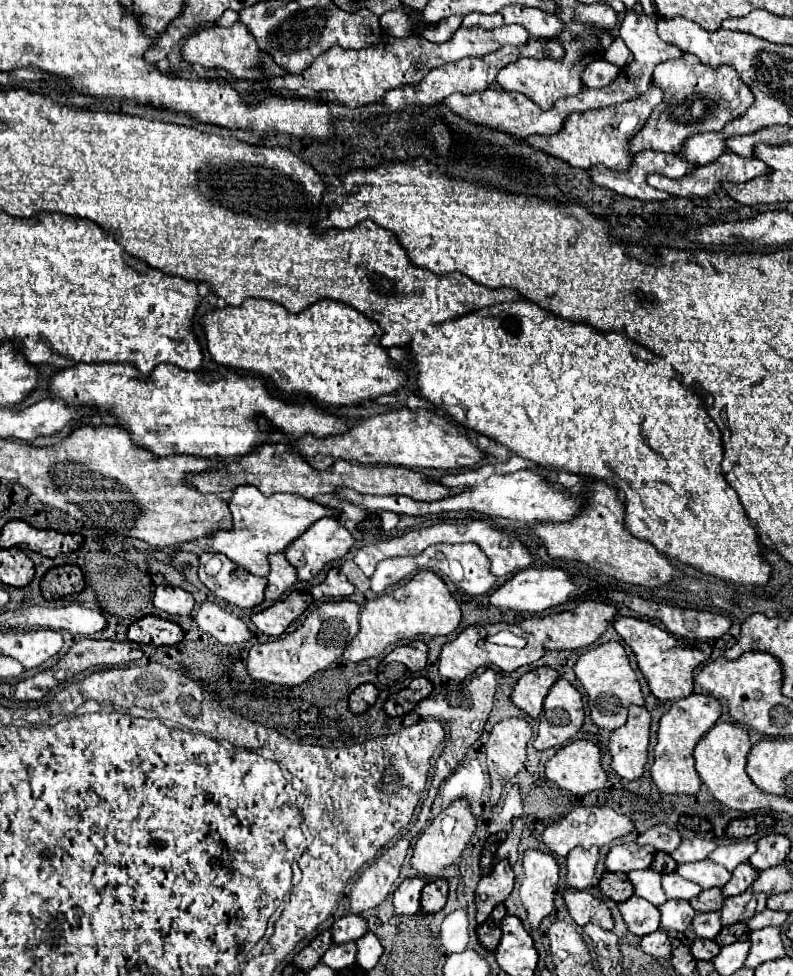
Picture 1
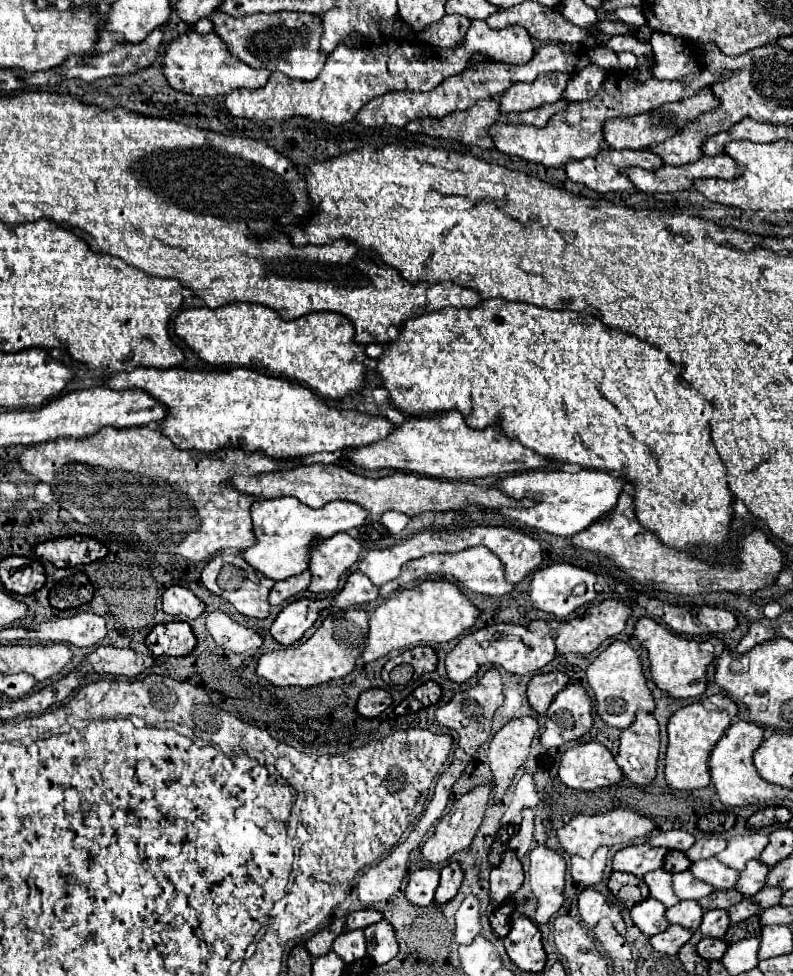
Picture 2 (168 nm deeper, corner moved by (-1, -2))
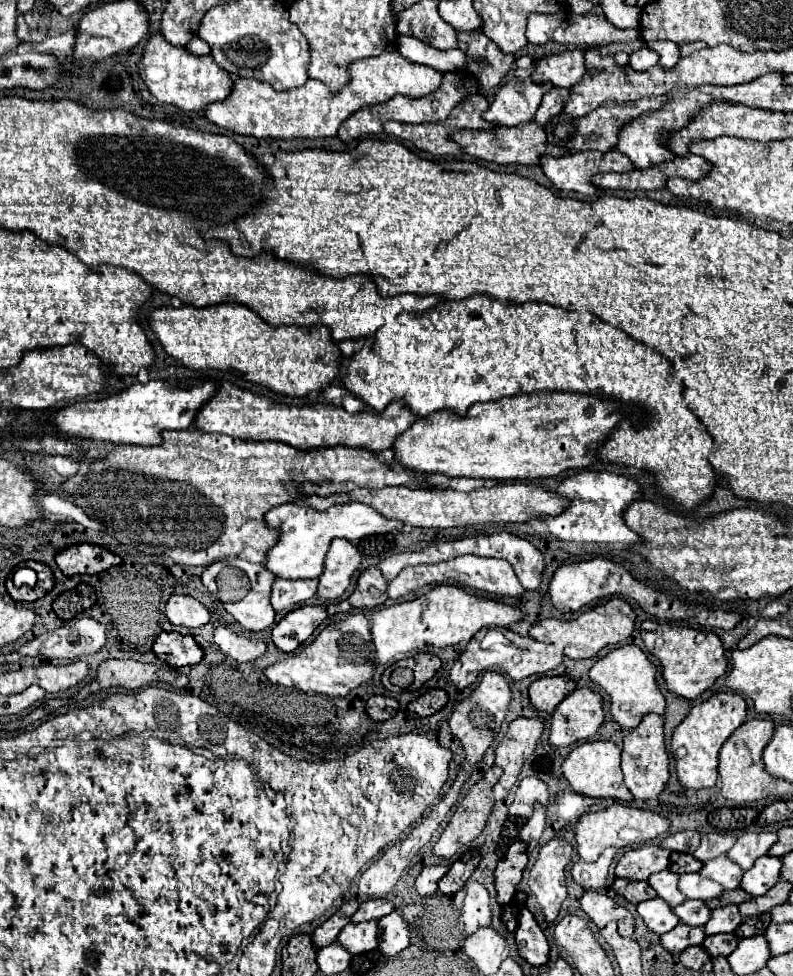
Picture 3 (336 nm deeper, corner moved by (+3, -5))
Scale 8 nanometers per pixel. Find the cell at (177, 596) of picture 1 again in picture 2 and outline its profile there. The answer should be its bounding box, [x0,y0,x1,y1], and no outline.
[163,586,205,618]

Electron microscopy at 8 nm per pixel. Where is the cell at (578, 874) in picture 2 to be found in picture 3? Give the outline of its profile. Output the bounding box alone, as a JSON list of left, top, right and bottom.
[571,847,617,891]

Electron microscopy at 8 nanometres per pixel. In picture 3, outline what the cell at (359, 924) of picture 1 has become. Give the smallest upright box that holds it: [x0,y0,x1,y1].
[351,899,395,921]

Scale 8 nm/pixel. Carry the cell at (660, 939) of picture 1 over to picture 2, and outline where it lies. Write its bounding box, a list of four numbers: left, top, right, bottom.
[651,926,691,954]

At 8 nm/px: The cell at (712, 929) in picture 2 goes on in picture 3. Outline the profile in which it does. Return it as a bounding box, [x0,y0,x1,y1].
[705,905,741,935]

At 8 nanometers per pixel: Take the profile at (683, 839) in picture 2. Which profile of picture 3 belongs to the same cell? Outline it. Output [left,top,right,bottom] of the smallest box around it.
[661,831,701,853]

